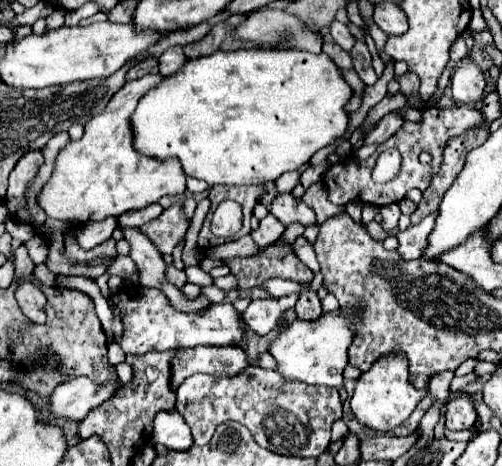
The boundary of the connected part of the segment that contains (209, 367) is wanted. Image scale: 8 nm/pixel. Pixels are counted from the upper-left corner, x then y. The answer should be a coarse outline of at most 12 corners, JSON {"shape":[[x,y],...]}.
{"shape":[[182,348],[172,386],[196,372],[236,376],[250,366],[246,350]]}

